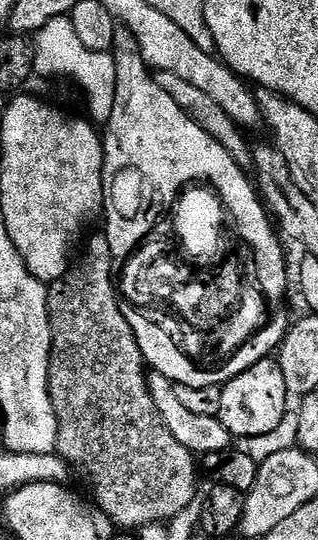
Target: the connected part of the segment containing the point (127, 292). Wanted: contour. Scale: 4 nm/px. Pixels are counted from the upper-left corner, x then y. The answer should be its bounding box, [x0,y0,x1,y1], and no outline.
[102,26,288,387]

